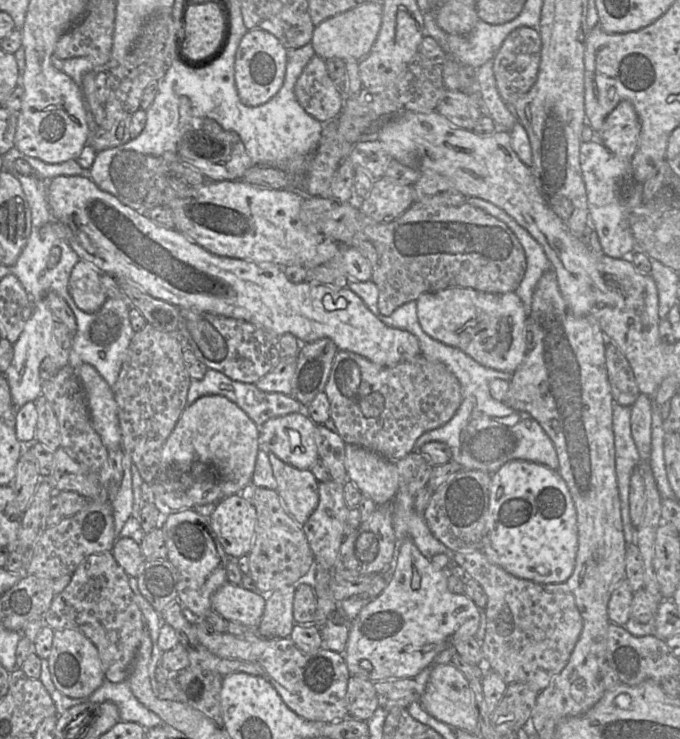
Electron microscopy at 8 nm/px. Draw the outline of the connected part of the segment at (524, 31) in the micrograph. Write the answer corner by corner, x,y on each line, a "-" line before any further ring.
522,26
513,30
494,57
494,76
498,92
510,107
535,84
541,61
541,36
533,28

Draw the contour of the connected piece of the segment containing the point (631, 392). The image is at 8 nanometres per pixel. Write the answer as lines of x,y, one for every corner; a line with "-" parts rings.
607,339
605,363
613,401
621,406
632,407
640,395
633,371
619,347

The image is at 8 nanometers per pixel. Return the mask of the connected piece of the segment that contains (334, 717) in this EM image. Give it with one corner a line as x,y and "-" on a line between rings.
196,625
199,642
211,653
260,665
265,677
286,706
305,720
334,722
348,717
347,685
350,673
344,655
322,646
316,652
303,652
290,637
244,639
228,632
209,632

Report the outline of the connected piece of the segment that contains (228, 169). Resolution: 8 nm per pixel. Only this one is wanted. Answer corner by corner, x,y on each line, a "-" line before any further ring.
202,129
191,130
180,141
177,153
182,163
199,171
207,180
215,182
241,180
245,172
255,165
238,134
228,130
219,133
206,133

